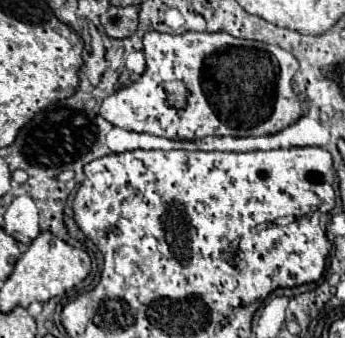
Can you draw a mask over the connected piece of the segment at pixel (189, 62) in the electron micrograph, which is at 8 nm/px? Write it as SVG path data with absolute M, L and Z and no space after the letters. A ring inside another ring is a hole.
M150 31L144 35L144 55L146 55L146 71L140 75L138 81L134 83L128 83L126 87L118 89L116 93L112 93L110 97L106 97L100 105L100 115L110 121L112 125L116 127L122 127L122 129L128 129L128 131L138 131L138 133L150 133L150 135L160 135L160 137L168 137L168 139L202 139L206 135L232 135L232 137L248 137L248 135L268 135L268 133L278 133L282 131L284 127L296 123L296 119L300 119L304 115L304 107L302 107L302 101L300 97L294 93L292 89L292 79L294 79L294 73L298 71L298 61L294 59L292 53L280 49L278 45L268 45L264 47L264 43L260 41L248 41L248 39L238 39L238 37L232 37L230 33L224 33L224 31L218 31L218 33L194 33L194 31L186 31L182 35L168 35L168 33L156 33L156 31ZM166 81L182 81L186 83L186 87L190 89L190 95L188 95L188 107L180 113L170 113L170 107L166 105L166 91L162 89L162 83Z

